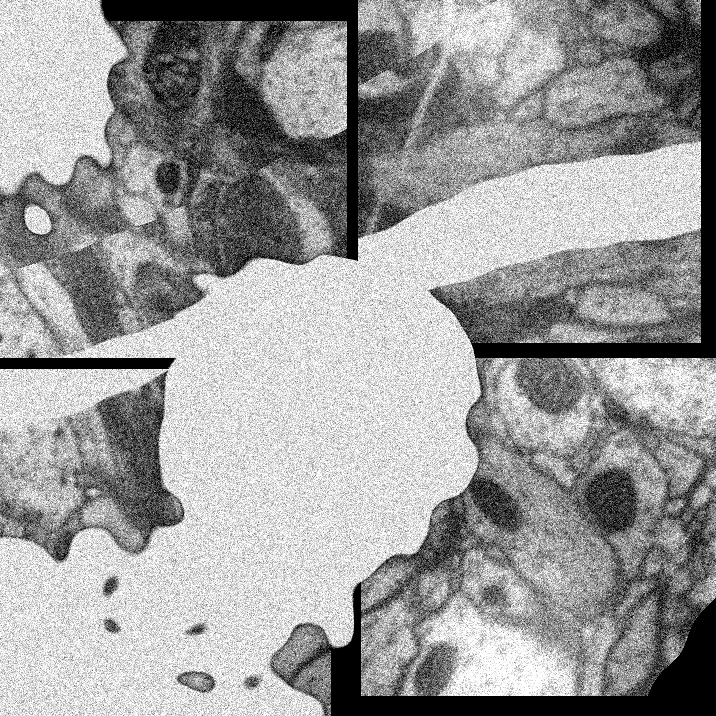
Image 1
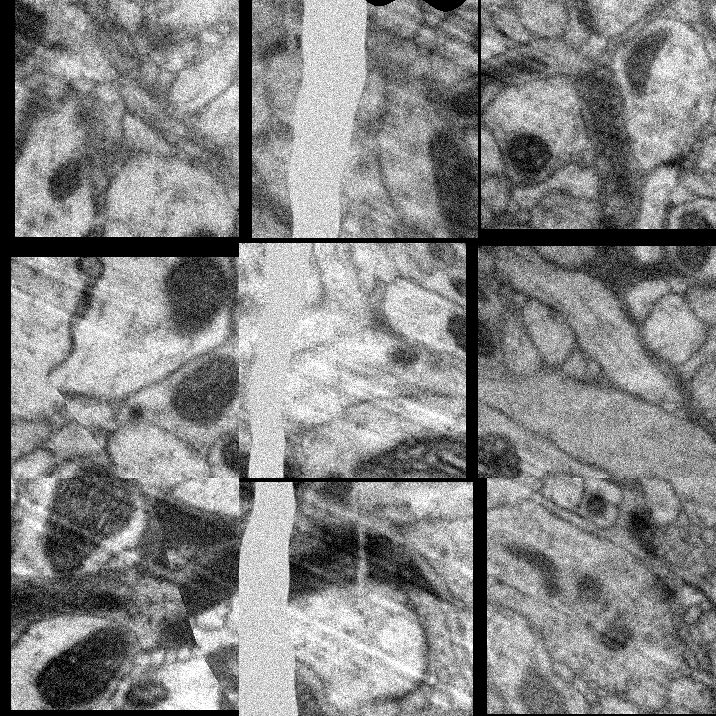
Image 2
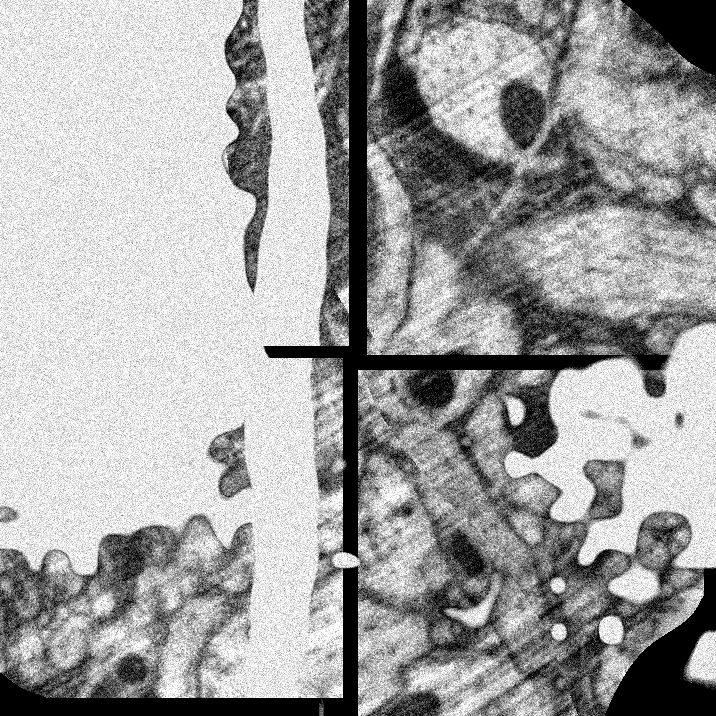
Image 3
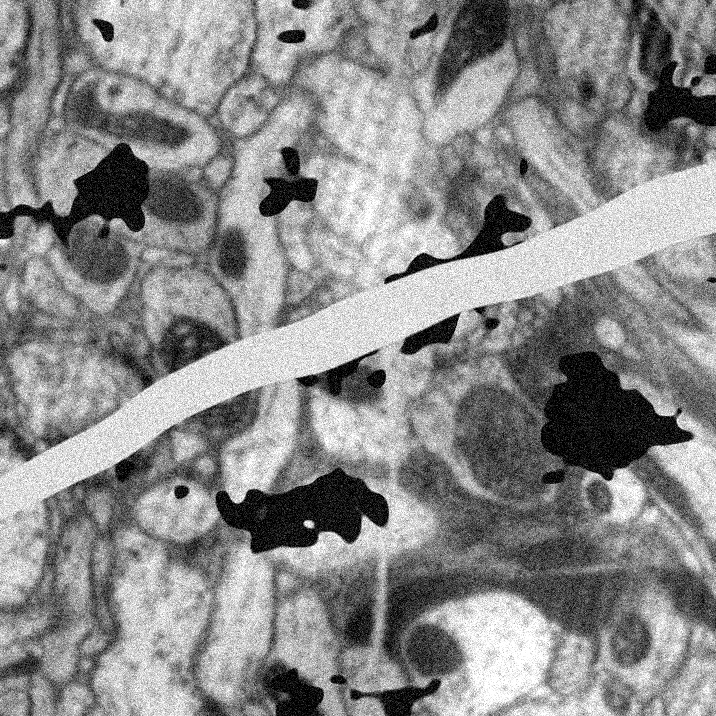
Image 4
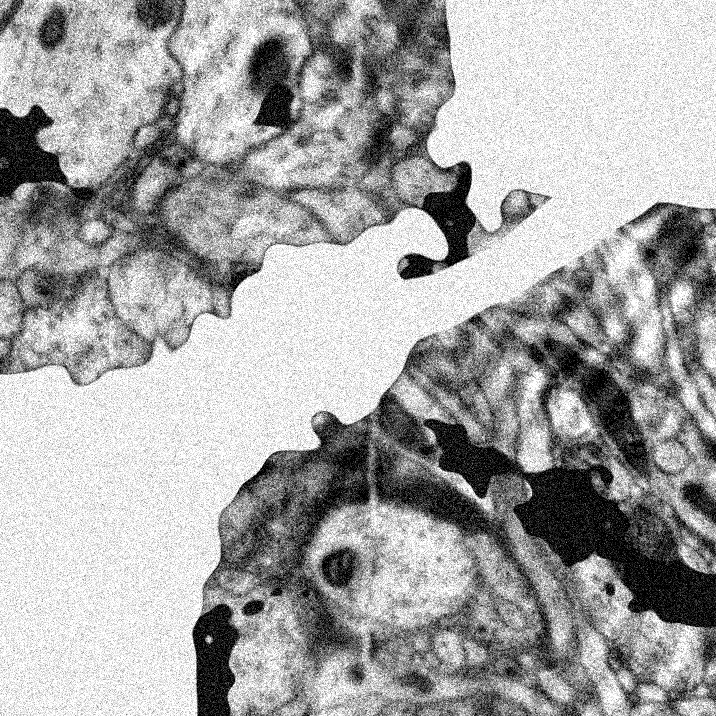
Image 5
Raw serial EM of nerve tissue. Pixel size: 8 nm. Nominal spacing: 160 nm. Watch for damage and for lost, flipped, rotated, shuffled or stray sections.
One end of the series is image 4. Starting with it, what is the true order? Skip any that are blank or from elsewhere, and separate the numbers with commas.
4, 1, 3, 5, 2

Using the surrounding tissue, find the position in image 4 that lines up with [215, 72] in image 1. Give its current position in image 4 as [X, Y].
[583, 618]

